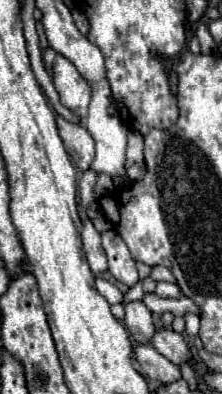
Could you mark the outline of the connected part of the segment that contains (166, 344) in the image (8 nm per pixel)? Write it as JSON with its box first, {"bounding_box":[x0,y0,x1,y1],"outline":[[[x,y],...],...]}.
{"bounding_box":[150,330,192,366],"outline":[[[158,330],[150,344],[176,366],[182,366],[184,362],[188,362],[188,364],[192,362],[190,346],[182,338],[182,334],[176,334],[172,330]]]}

